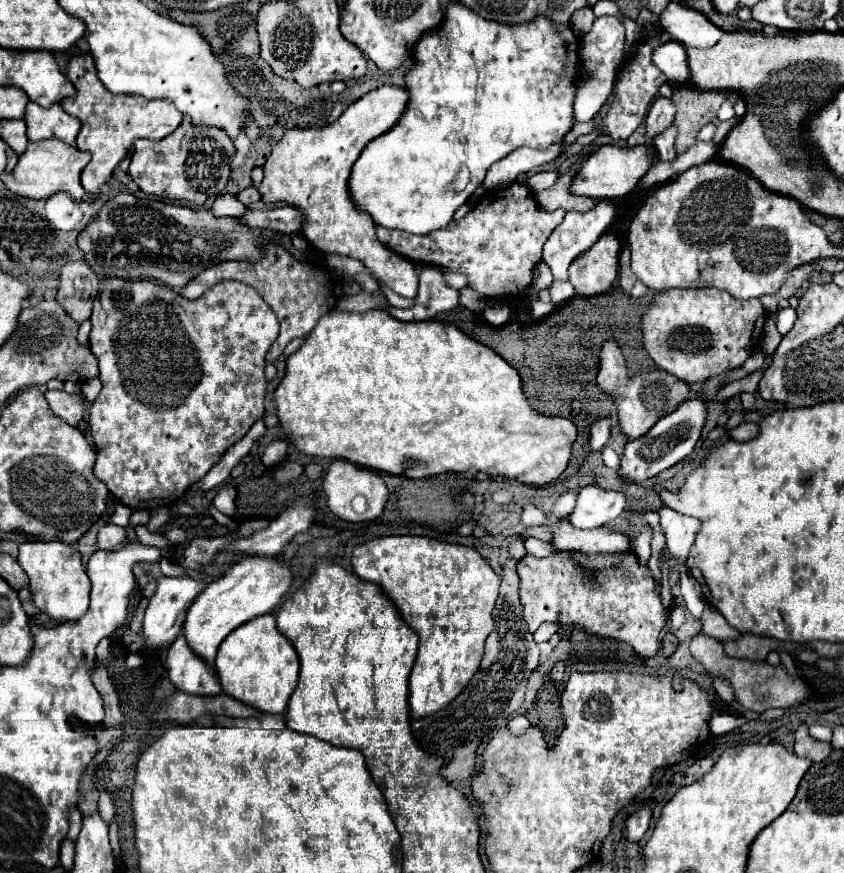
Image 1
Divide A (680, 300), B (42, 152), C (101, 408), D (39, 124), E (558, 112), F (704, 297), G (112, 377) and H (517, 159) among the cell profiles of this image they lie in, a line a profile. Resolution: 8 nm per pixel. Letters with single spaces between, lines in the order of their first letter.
A F
B
C G
D
E
H

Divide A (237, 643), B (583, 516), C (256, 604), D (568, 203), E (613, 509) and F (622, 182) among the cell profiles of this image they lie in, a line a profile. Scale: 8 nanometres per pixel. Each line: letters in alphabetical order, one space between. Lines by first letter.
A
B E
C
D
F

